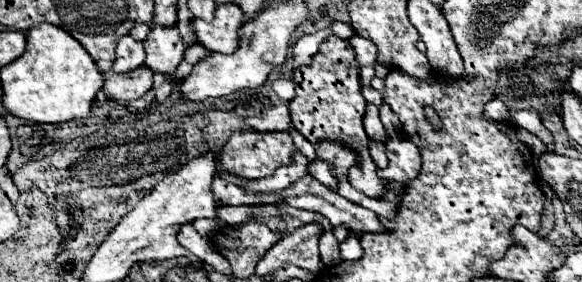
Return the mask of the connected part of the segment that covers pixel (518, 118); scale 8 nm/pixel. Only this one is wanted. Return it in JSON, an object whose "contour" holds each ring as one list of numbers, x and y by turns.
{"contour":[[521,109,517,113,511,113,511,123,531,131,533,135,537,135,547,145,547,149,551,151,551,133,543,127,543,123,541,123,541,119,539,119,535,109]]}

